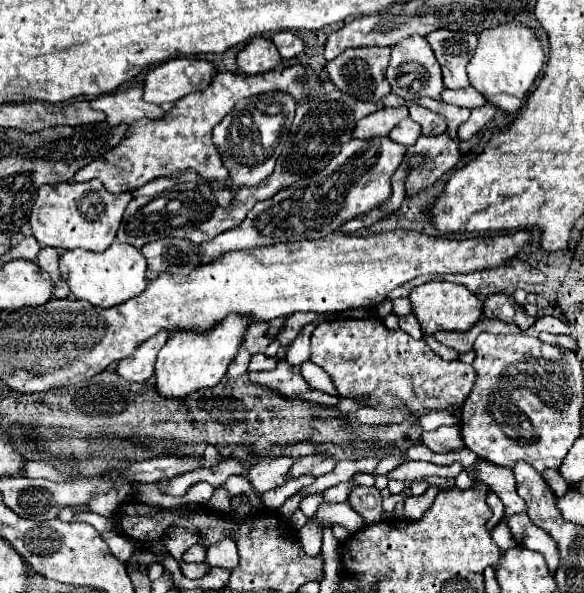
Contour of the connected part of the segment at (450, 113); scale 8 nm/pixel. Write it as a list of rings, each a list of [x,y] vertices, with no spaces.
[[[423,98],[421,104],[425,108],[429,108],[431,112],[437,112],[437,114],[443,114],[449,122],[449,134],[455,136],[457,134],[457,126],[461,122],[465,122],[469,118],[469,110],[467,108],[459,108],[459,106],[453,106],[453,104],[447,104],[447,102],[441,102],[441,100],[433,100],[433,98]]]

